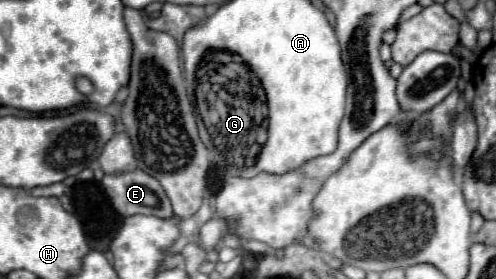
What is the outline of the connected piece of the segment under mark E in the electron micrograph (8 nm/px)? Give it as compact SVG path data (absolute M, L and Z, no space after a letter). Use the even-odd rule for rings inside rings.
M140 169L122 173L118 177L104 175L102 187L112 201L112 207L128 217L128 215L154 215L160 219L170 219L172 205L166 197L158 179L142 173Z

